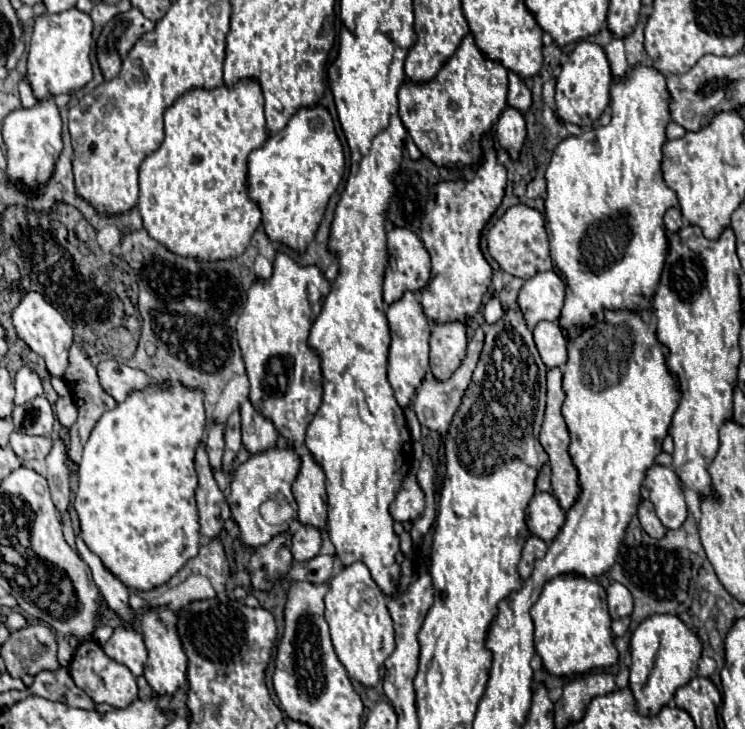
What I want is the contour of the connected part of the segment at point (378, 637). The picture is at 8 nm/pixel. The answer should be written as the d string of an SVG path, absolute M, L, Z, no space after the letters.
M363 562L345 566L329 580L329 592L325 594L325 620L331 630L335 652L347 674L363 686L375 686L379 682L379 668L393 652L395 640L393 620L385 606L385 594L375 584Z

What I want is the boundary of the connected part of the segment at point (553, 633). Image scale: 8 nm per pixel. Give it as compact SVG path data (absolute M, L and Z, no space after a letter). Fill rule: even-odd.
M573 574L549 580L531 608L531 618L535 626L535 652L541 656L543 668L551 676L585 674L617 664L619 656L613 646L607 596L599 582Z

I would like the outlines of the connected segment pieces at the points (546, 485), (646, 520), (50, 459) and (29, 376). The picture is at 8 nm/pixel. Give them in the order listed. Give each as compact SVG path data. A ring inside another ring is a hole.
M545 464L545 466L539 470L535 488L537 488L537 492L549 492L549 490L551 490L551 466L549 466L549 464Z
M641 500L641 504L639 504L639 522L641 522L643 530L653 538L663 538L667 532L667 528L657 518L653 504L649 500Z
M61 438L53 440L53 448L49 452L49 456L45 458L45 476L49 482L49 490L53 496L53 504L57 506L59 512L67 510L69 500L71 500L71 472L65 464L67 460L67 452L65 452L65 444L61 444Z
M21 368L15 376L15 404L25 404L43 394L39 376L31 368Z

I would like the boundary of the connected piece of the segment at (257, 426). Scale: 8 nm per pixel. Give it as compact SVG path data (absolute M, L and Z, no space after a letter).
M247 400L241 404L241 432L243 432L243 448L255 456L261 452L267 452L269 448L275 448L277 444L277 432L275 426L263 418Z

